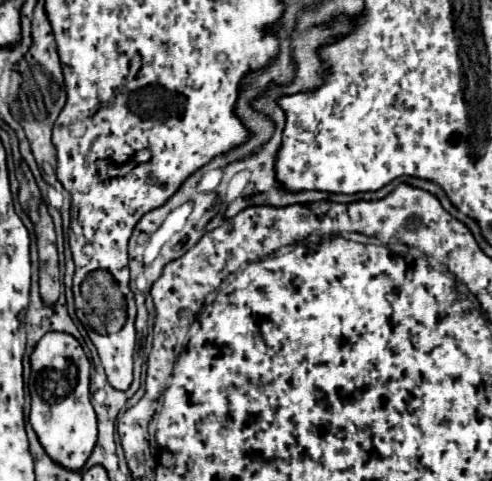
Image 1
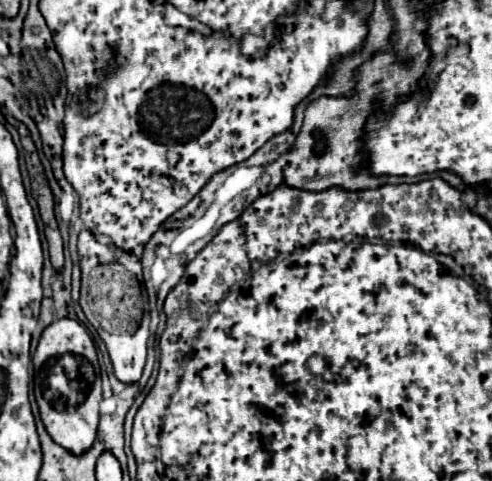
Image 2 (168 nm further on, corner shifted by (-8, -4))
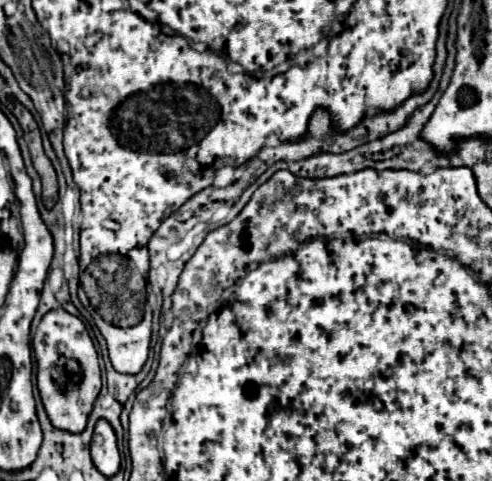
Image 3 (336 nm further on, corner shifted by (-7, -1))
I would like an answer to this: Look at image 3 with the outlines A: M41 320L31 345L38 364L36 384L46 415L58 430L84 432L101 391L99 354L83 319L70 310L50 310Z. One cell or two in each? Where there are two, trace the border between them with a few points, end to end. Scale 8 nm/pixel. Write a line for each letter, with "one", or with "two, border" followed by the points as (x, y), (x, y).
A: one

